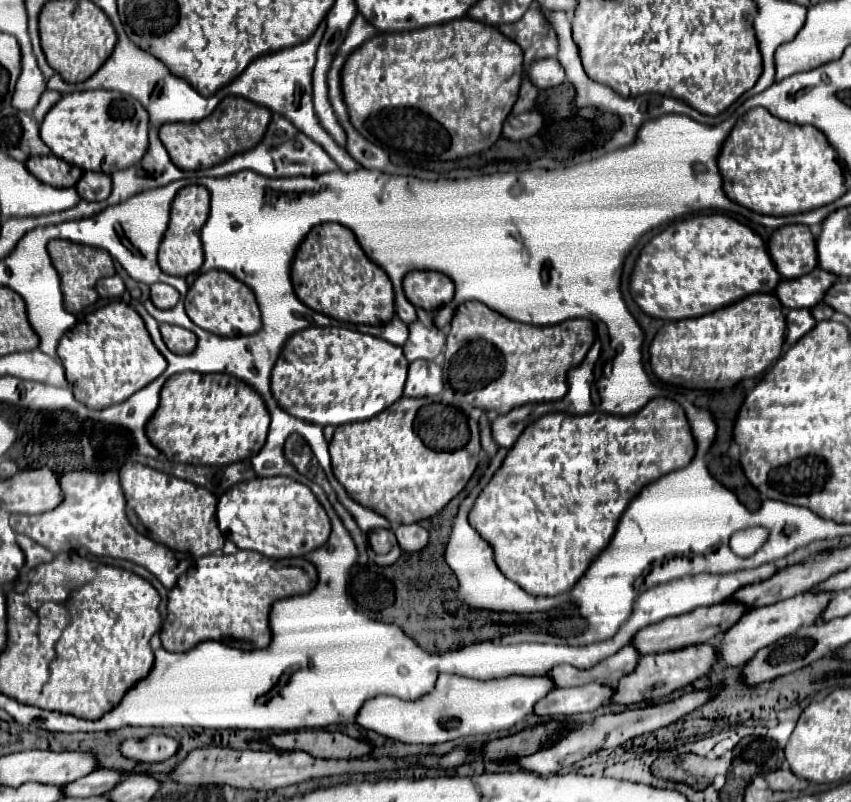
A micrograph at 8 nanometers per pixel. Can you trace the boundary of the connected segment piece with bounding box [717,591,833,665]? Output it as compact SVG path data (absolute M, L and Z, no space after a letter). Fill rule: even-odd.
M805 591L805 593L799 593L797 597L773 603L773 605L765 605L759 609L751 609L735 627L727 631L725 639L717 645L719 663L727 663L727 665L745 663L749 661L749 657L753 657L753 653L773 645L775 641L779 641L781 637L787 637L789 633L795 633L801 625L819 623L823 617L823 611L829 607L831 597L833 597L831 591Z

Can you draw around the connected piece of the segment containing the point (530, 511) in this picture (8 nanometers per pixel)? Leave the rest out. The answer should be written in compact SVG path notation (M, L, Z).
M655 397L653 401L649 401L649 405L645 405L641 411L627 415L627 417L615 417L615 415L605 415L605 413L589 413L589 415L569 415L569 413L549 413L543 415L541 419L533 421L531 425L525 427L525 431L521 433L521 437L517 439L517 443L511 447L509 455L505 457L503 465L499 467L499 471L493 475L493 479L489 481L489 485L481 491L481 495L475 501L475 507L469 513L469 523L475 527L475 531L491 543L493 551L495 551L495 563L501 569L501 573L515 581L519 587L523 587L527 593L531 595L561 595L573 589L573 585L585 575L585 571L589 569L589 565L599 557L599 553L609 545L609 541L615 535L615 529L619 525L621 515L625 513L627 505L631 503L631 499L651 481L657 481L659 477L683 469L691 463L693 455L695 455L695 439L691 433L691 427L687 423L687 415L683 411L683 407L669 399L669 397Z

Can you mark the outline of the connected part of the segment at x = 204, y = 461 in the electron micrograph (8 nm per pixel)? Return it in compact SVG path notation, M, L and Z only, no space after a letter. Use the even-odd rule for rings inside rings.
M179 373L165 381L161 403L147 423L149 441L169 459L189 465L229 465L259 453L269 431L269 411L245 381L225 373Z

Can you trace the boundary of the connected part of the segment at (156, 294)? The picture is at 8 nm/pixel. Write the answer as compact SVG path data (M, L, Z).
M155 283L155 285L151 285L151 301L157 309L169 309L169 307L177 305L179 293L171 285Z

